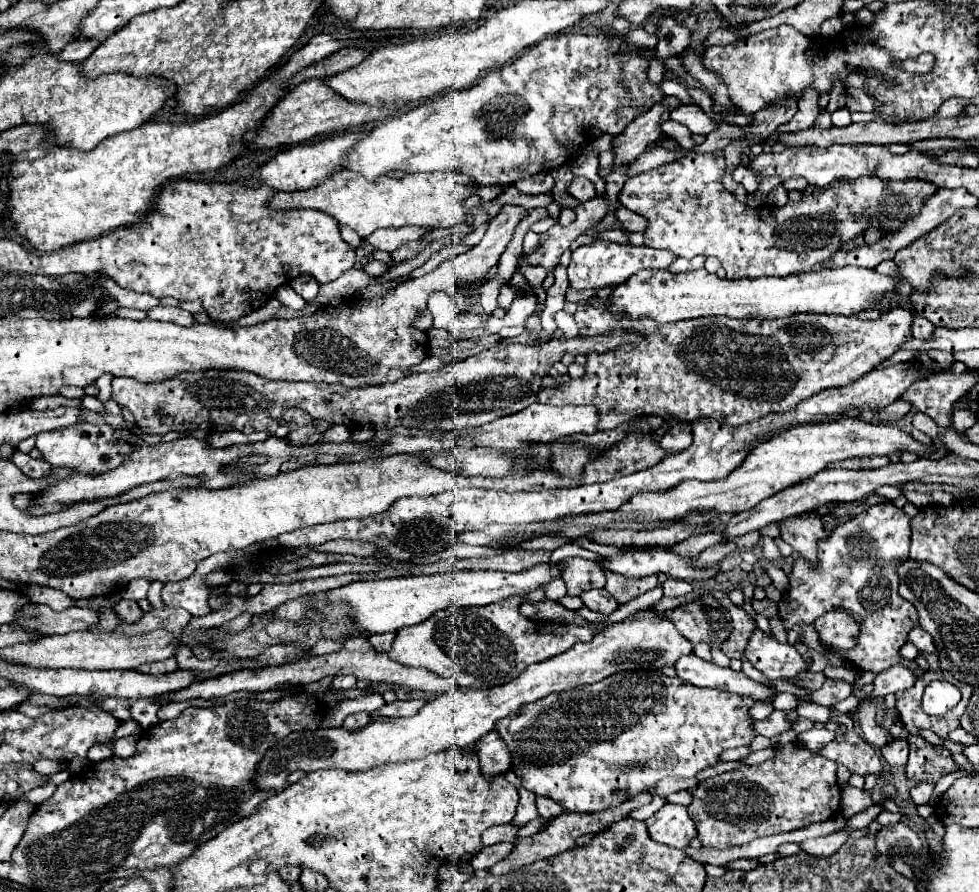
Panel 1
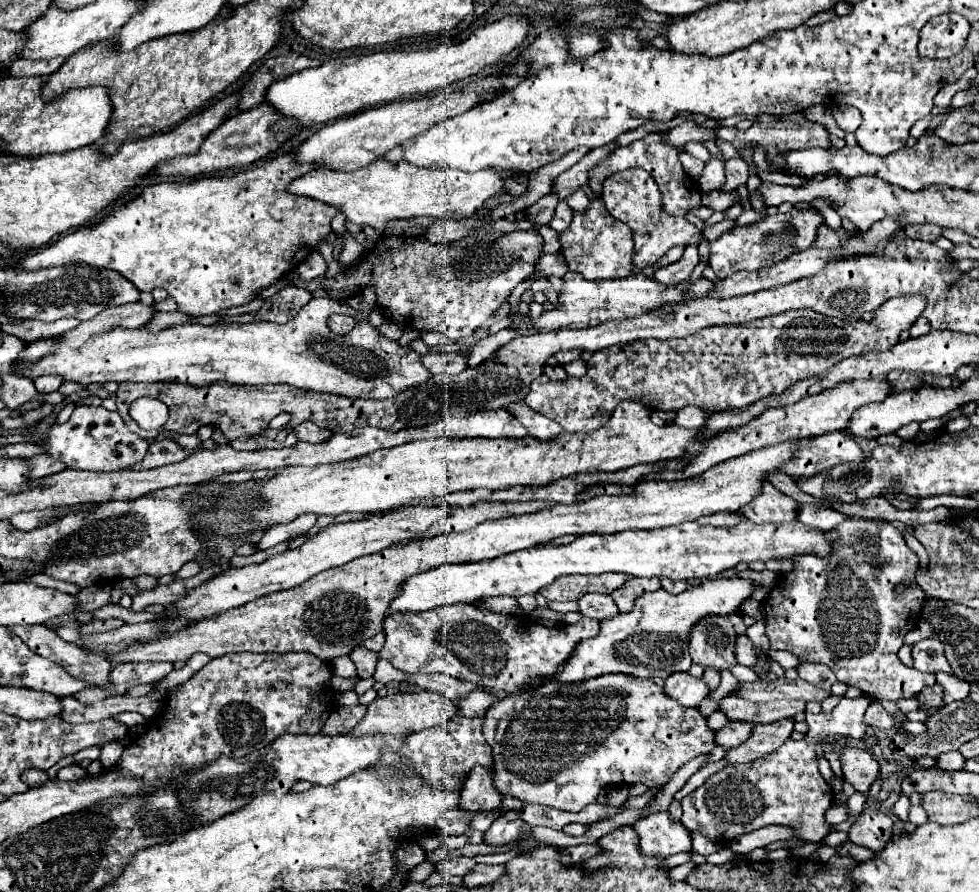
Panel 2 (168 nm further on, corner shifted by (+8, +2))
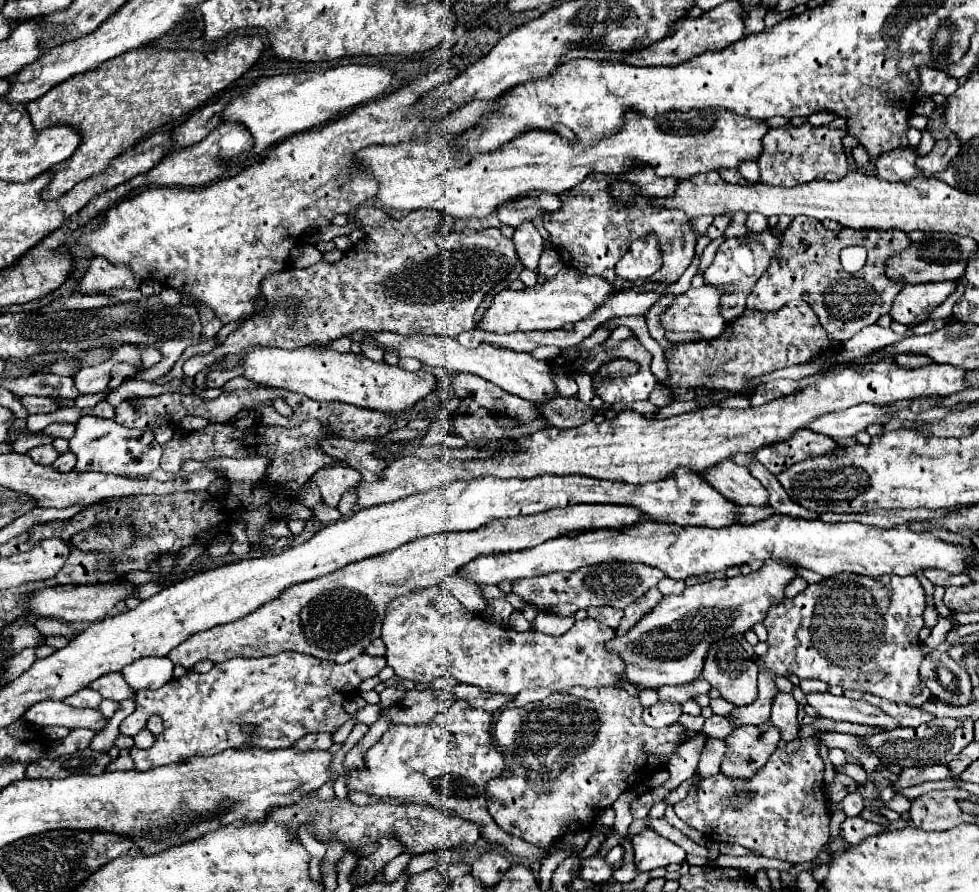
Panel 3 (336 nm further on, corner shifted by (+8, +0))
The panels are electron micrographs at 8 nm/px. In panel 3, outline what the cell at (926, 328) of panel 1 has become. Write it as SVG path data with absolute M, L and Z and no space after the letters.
M937 319L937 321L923 321L923 323L917 323L913 327L913 335L927 335L927 333L933 333L935 329L941 329L943 327L943 321Z

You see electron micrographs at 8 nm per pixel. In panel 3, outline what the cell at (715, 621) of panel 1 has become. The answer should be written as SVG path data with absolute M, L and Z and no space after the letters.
M725 637L725 639L711 643L701 677L707 679L711 687L719 689L721 697L727 699L729 703L749 705L757 697L757 665L749 659L749 655L745 653L745 649L735 637Z

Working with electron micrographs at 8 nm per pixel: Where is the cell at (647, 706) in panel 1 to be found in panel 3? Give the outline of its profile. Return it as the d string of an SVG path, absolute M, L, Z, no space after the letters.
M571 687L571 693L551 693L543 701L527 703L517 709L503 709L495 727L493 739L505 757L505 771L487 783L487 809L493 821L509 835L515 835L535 847L547 849L553 841L567 833L587 831L599 811L611 807L631 785L649 779L657 769L663 769L671 755L689 741L687 727L673 723L655 729L641 719L643 705L639 697L617 687Z

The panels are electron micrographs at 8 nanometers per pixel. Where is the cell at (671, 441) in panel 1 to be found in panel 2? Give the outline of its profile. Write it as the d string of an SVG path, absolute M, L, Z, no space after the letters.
M683 407L677 411L675 423L683 427L701 427L705 425L707 411L699 411L699 407Z

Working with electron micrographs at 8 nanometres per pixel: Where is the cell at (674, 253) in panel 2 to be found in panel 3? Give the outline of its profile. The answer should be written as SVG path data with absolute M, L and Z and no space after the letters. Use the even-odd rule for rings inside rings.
M635 163L631 169L619 175L605 175L605 173L593 171L579 185L575 185L571 191L561 195L563 205L557 213L543 217L545 229L551 233L549 241L557 249L561 261L567 267L573 267L587 275L607 277L607 281L611 281L617 289L629 289L633 287L633 283L615 275L615 263L627 253L629 245L635 239L651 233L653 229L667 229L667 249L663 251L663 261L667 267L667 281L675 283L683 275L683 271L689 267L695 255L697 235L693 233L693 227L685 213L677 209L665 209L649 201L653 201L653 197L655 199L671 197L677 185L679 185L677 179L657 177L653 167L647 163ZM617 179L635 181L641 187L641 193L645 193L645 197L637 203L637 207L615 205L615 201L611 201L611 195L607 193L607 189L609 189L609 183Z

